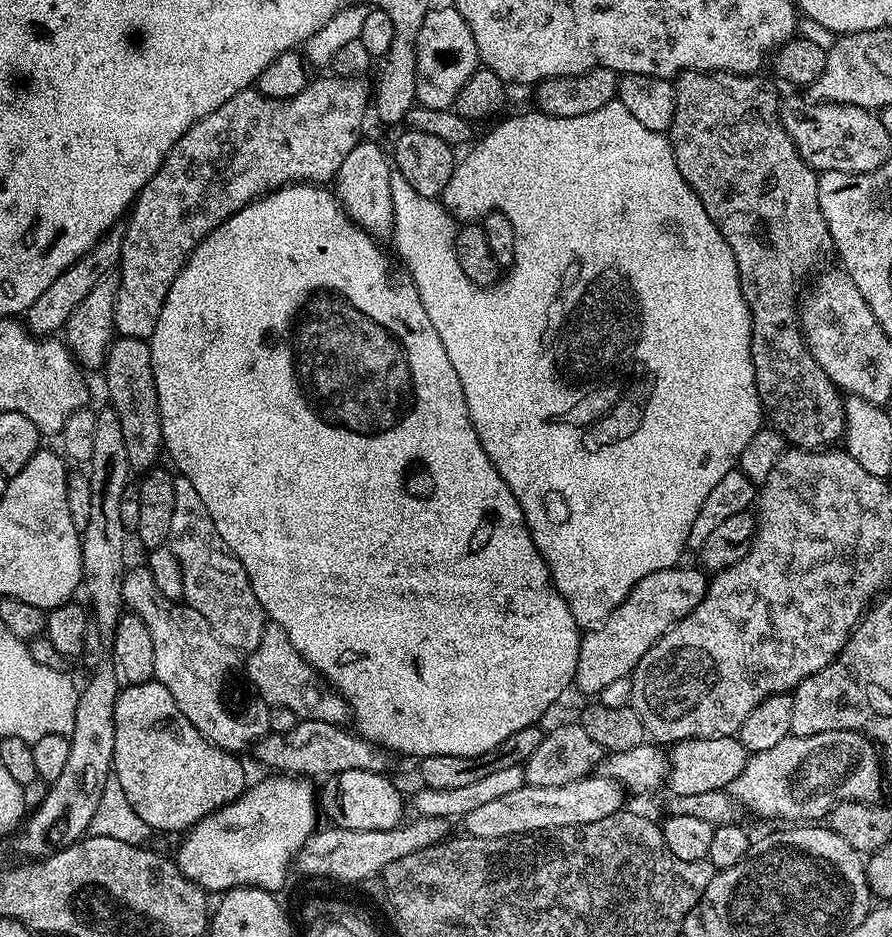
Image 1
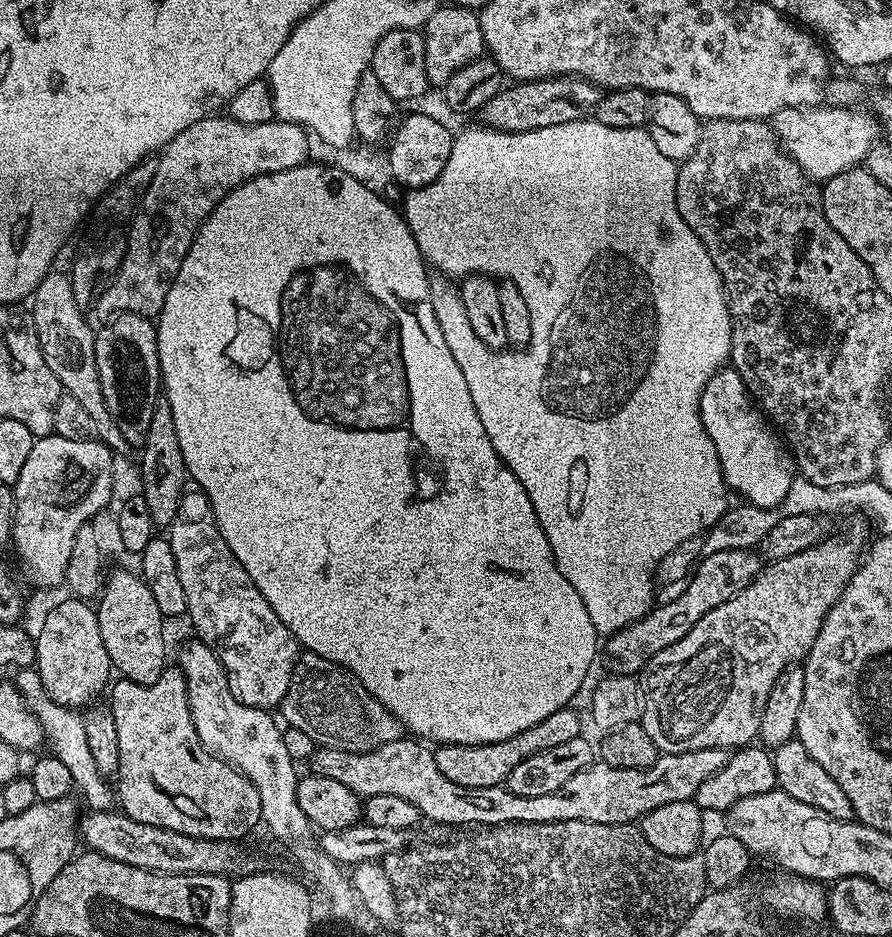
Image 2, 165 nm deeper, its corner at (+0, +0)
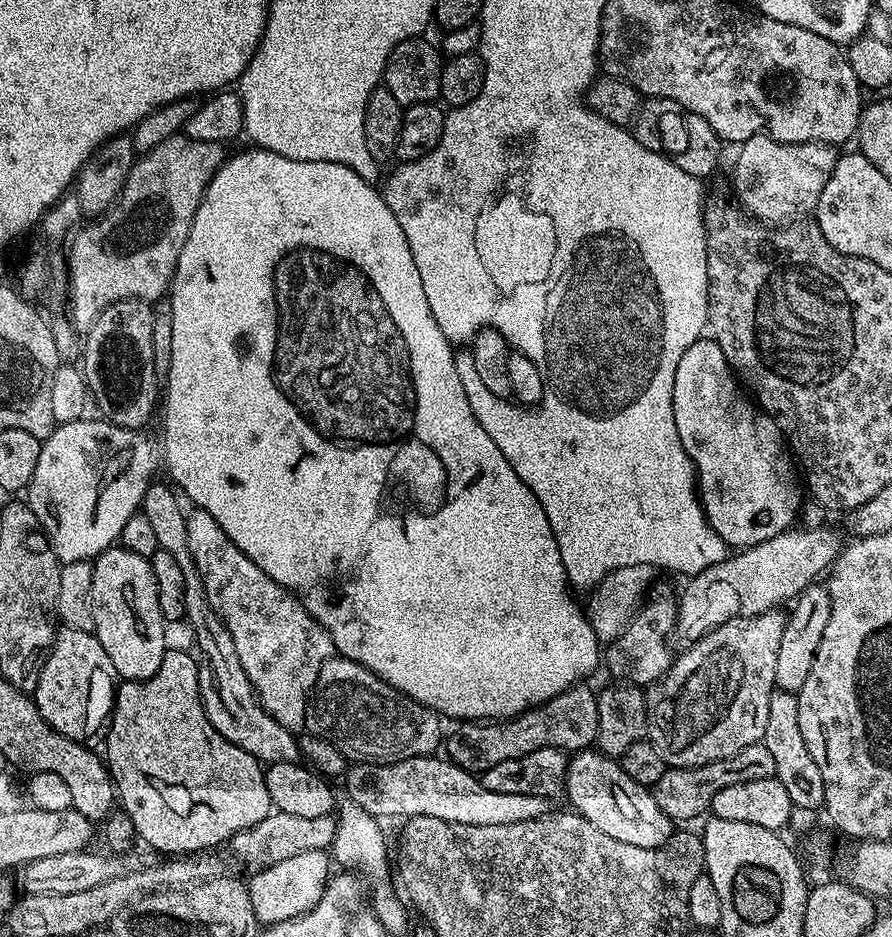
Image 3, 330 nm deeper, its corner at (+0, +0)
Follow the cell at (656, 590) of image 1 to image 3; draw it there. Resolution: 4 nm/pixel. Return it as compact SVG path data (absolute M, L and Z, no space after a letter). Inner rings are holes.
M787 528L782 534L774 534L774 538L766 538L766 542L758 542L758 546L739 549L735 554L729 554L722 562L702 570L698 575L687 581L688 585L678 596L676 610L675 639L684 640L685 645L700 640L707 632L712 632L727 620L757 616L763 612L779 609L780 604L787 605L795 601L800 593L821 579L820 572L827 573L836 562L836 557L842 551L842 539L832 528Z

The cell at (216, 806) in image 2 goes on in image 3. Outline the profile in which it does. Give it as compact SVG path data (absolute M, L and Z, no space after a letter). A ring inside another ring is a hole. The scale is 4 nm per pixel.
M169 647L162 658L162 666L158 666L158 674L154 674L149 680L123 681L116 689L110 723L106 728L106 733L108 732L106 763L109 772L112 773L112 782L116 786L119 807L130 816L136 835L141 841L145 840L156 852L166 852L162 854L171 854L176 858L183 857L185 854L200 854L196 852L204 852L207 848L216 848L219 844L227 845L234 834L262 822L262 818L266 818L268 813L273 811L270 790L266 790L265 769L260 761L255 760L250 754L246 754L246 750L234 746L234 742L222 738L222 734L218 734L218 730L214 730L214 726L210 726L210 722L206 718L206 710L202 706L200 687L198 686L200 666L197 657L191 651L189 652Z

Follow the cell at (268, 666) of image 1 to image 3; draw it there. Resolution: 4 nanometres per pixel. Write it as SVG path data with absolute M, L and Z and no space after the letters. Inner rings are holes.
M334 654L322 666L322 670L318 670L318 678L314 682L312 692L308 696L308 705L306 706L306 722L304 723L307 735L317 736L318 738L326 738L330 742L334 742L334 746L338 746L338 750L342 750L342 754L349 761L363 762L366 764L393 764L399 760L406 758L414 758L415 756L430 756L437 751L436 747L441 747L442 732L440 736L441 717L437 713L431 712L426 706L422 706L417 700L412 700L406 694L397 692L391 688L386 682L382 682L382 678L378 678L370 670L366 670L366 666L362 666L358 662L348 660L346 657Z

